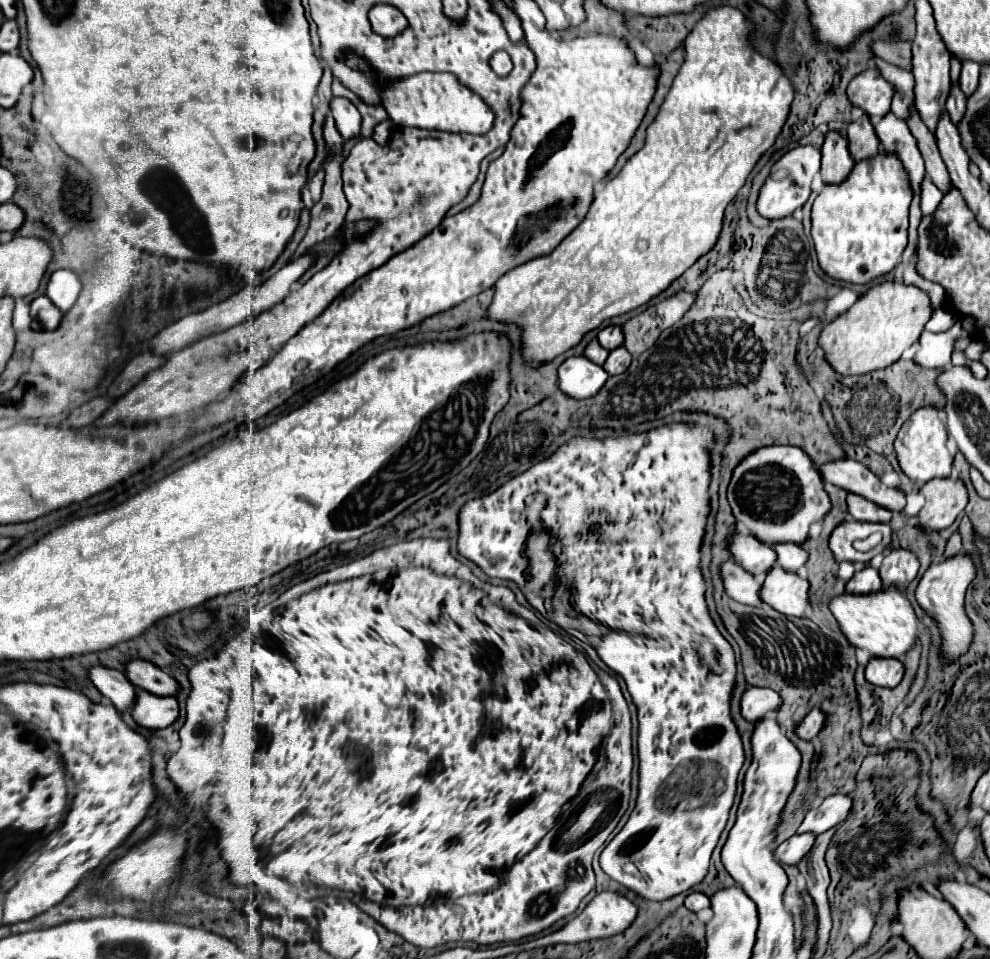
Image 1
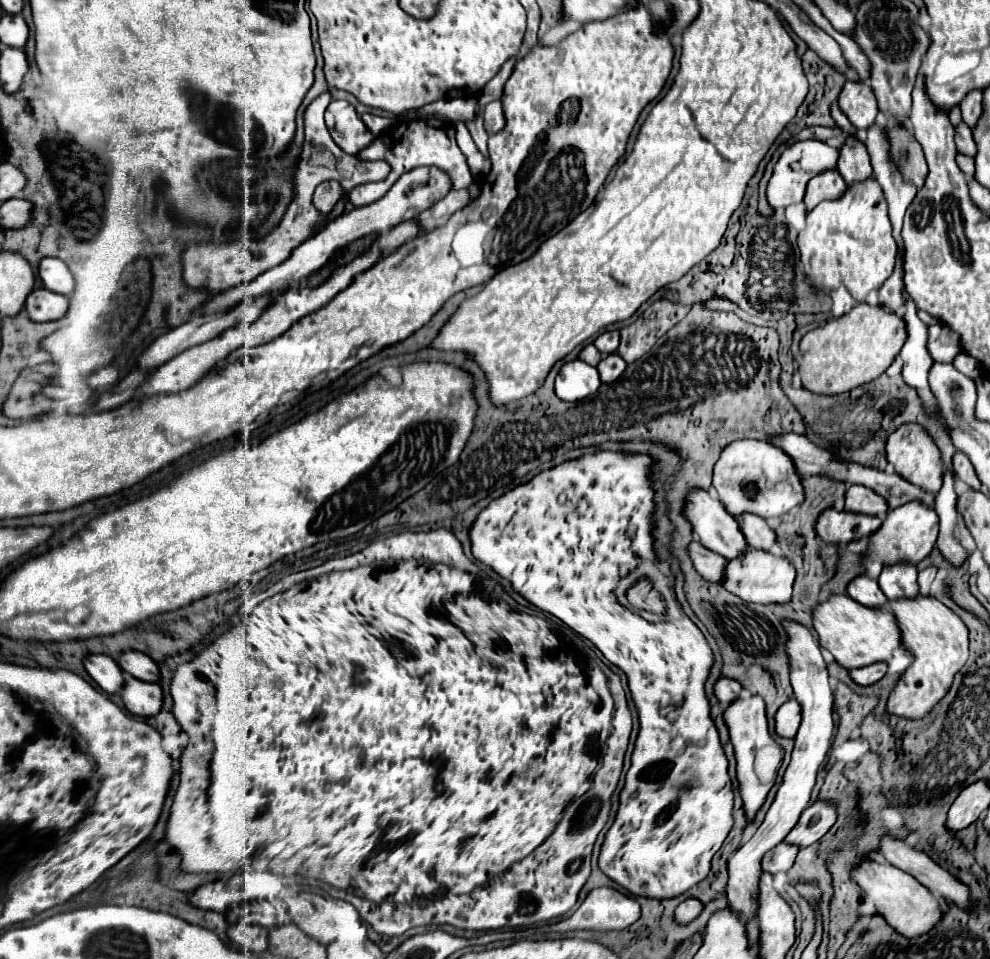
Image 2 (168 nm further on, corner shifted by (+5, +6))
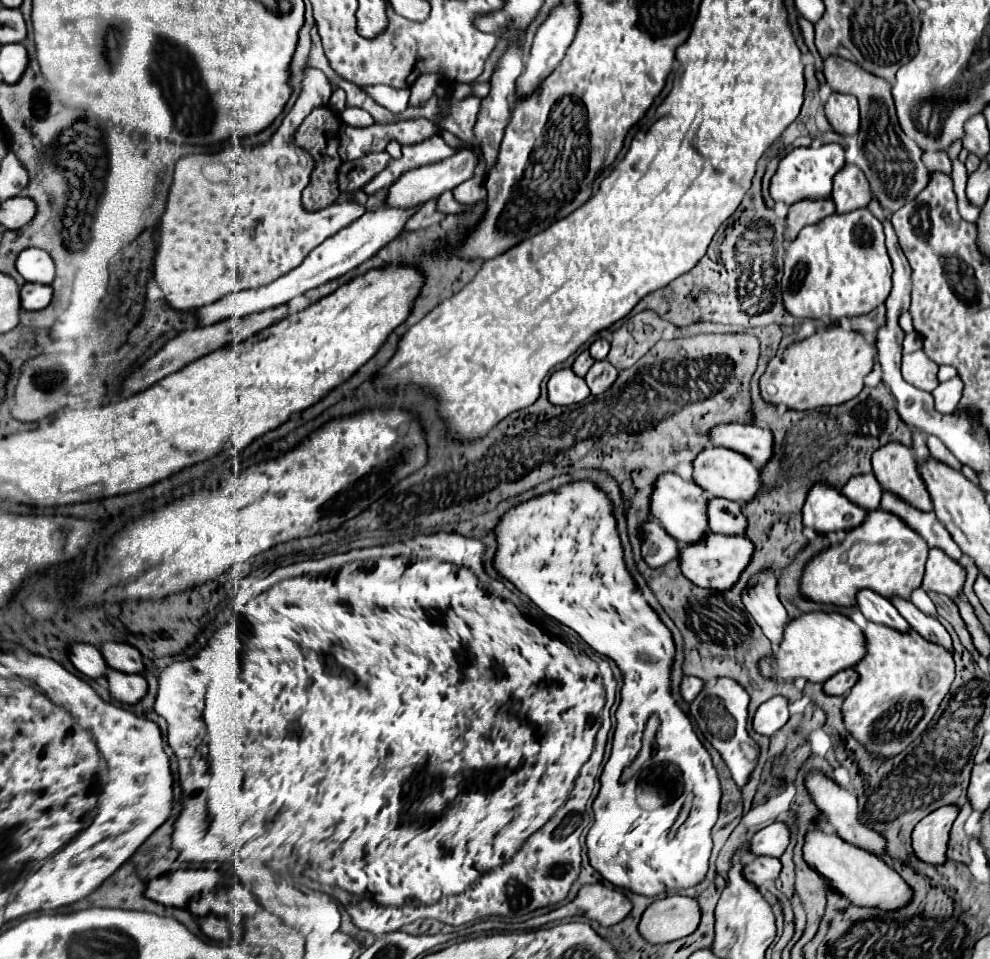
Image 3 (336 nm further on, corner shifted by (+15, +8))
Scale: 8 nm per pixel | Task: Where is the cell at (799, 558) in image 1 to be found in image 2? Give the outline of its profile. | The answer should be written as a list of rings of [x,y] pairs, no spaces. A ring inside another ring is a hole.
[[[743,513],[739,529],[743,529],[743,537],[747,537],[747,545],[753,549],[769,551],[775,545],[775,533],[759,515]]]

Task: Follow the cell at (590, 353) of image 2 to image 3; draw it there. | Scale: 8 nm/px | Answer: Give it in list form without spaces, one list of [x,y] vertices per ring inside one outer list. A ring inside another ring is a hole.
[[[585,349],[583,353],[577,355],[577,359],[575,359],[575,363],[573,363],[573,371],[583,377],[583,375],[589,371],[589,367],[591,367],[593,363],[595,363],[595,359],[593,359],[593,357],[589,355],[589,351]]]

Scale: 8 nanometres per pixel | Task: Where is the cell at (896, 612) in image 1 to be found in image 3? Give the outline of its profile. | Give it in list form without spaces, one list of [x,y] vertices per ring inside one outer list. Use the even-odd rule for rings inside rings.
[[[811,611],[787,623],[785,641],[773,651],[771,657],[761,661],[761,673],[767,677],[775,675],[781,681],[795,681],[803,677],[807,681],[821,683],[843,669],[855,667],[865,657],[865,653],[865,633],[847,615],[837,611]]]

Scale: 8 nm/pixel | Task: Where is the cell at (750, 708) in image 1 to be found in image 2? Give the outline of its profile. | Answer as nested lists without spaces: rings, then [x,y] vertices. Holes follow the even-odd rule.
[[[719,677],[717,683],[713,685],[713,691],[715,691],[715,697],[719,699],[721,705],[729,705],[741,691],[741,685],[729,677]]]

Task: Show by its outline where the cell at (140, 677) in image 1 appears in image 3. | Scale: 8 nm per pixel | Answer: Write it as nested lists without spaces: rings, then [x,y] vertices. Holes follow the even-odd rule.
[[[103,643],[101,653],[107,661],[107,665],[115,671],[121,673],[143,673],[145,671],[145,663],[143,663],[143,655],[129,643]]]

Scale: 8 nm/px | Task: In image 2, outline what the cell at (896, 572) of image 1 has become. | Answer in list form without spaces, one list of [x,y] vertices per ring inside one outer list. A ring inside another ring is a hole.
[[[903,563],[889,565],[879,575],[879,587],[889,601],[899,597],[915,597],[915,593],[919,593],[917,569]]]

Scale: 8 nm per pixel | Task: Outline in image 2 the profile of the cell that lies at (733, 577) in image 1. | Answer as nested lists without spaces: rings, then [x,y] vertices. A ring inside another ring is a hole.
[[[691,541],[687,547],[687,553],[695,565],[695,569],[709,581],[721,581],[723,579],[723,569],[725,569],[725,559],[719,553],[713,553],[705,549],[699,541]]]

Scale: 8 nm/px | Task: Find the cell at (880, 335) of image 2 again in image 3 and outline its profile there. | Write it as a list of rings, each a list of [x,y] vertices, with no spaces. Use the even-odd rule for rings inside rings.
[[[827,327],[811,337],[791,343],[781,359],[777,355],[769,361],[767,371],[759,379],[761,395],[775,405],[787,405],[789,409],[813,409],[823,405],[845,403],[859,395],[863,381],[873,369],[877,357],[875,339],[865,337],[859,331],[841,331],[841,327]]]

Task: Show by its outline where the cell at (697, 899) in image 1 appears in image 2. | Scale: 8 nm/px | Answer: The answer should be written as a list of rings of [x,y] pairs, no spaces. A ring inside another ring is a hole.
[[[685,899],[677,905],[675,909],[675,923],[679,925],[687,925],[691,921],[695,921],[695,917],[699,917],[703,911],[703,903],[699,899]]]

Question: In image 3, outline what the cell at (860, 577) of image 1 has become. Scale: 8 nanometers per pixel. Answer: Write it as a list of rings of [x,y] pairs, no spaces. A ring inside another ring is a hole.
[[[861,589],[857,593],[857,607],[865,615],[867,621],[889,625],[899,631],[907,631],[909,623],[899,615],[899,611],[889,603],[889,599],[881,597],[871,589]]]

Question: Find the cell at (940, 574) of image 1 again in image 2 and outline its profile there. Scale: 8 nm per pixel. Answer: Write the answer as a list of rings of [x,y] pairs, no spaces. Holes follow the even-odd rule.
[[[935,597],[889,601],[887,611],[893,613],[899,633],[903,633],[903,647],[913,655],[911,665],[903,671],[897,685],[887,699],[887,713],[903,719],[923,719],[951,689],[955,673],[967,663],[969,633],[965,623]]]

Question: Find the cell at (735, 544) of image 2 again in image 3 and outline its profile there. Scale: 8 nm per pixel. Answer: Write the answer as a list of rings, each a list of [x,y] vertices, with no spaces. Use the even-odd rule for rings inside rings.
[[[665,473],[665,475],[661,475],[661,479],[657,479],[657,487],[655,487],[653,499],[651,499],[651,513],[653,513],[653,517],[659,519],[659,523],[665,527],[665,531],[669,531],[669,535],[673,535],[673,539],[677,539],[679,547],[687,547],[687,545],[701,543],[709,531],[707,501],[709,499],[705,497],[705,491],[697,483],[683,481],[675,473]]]

